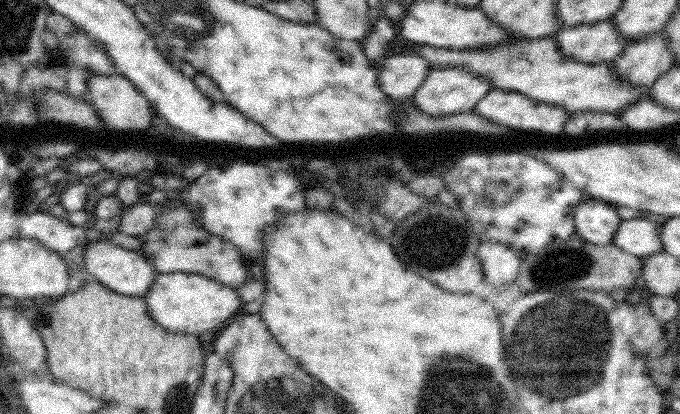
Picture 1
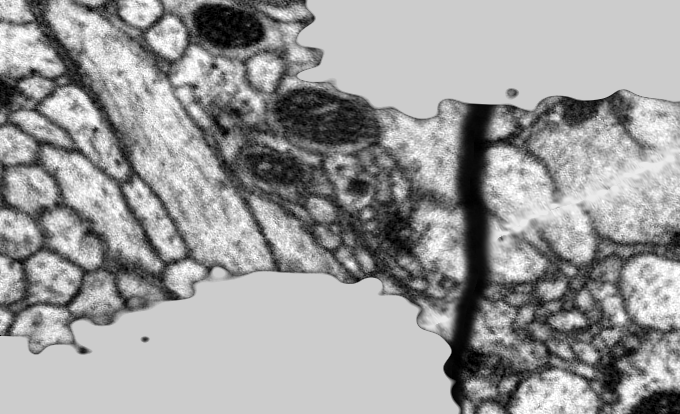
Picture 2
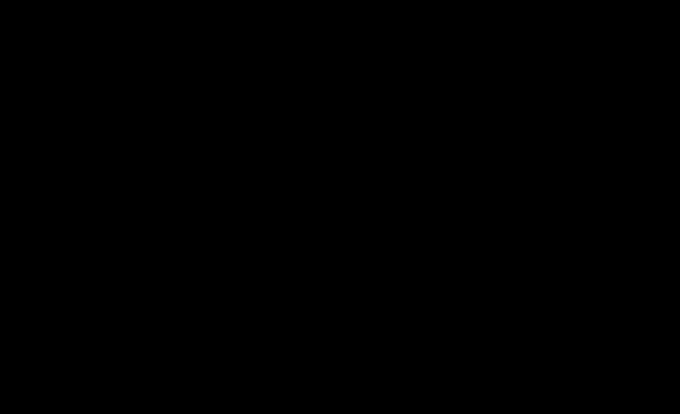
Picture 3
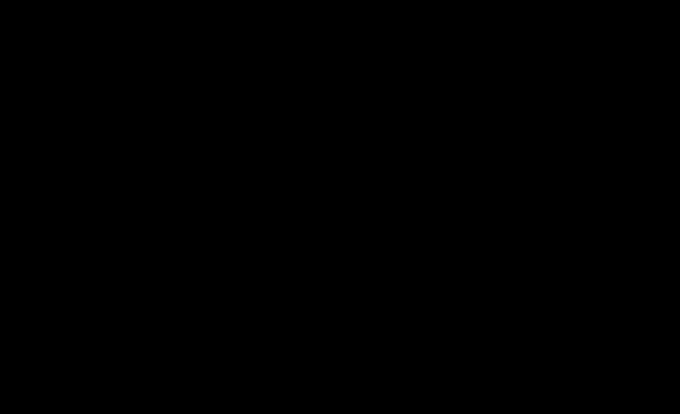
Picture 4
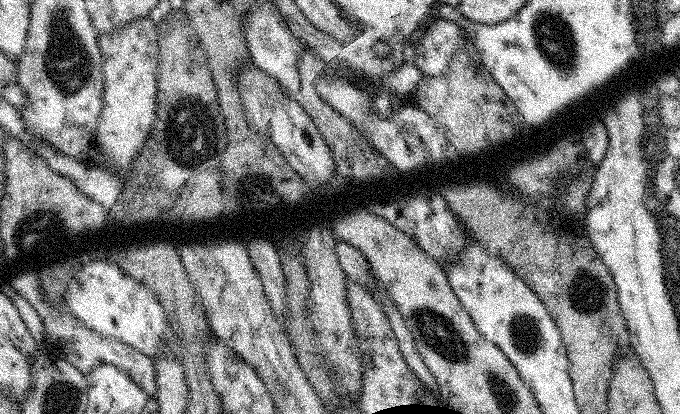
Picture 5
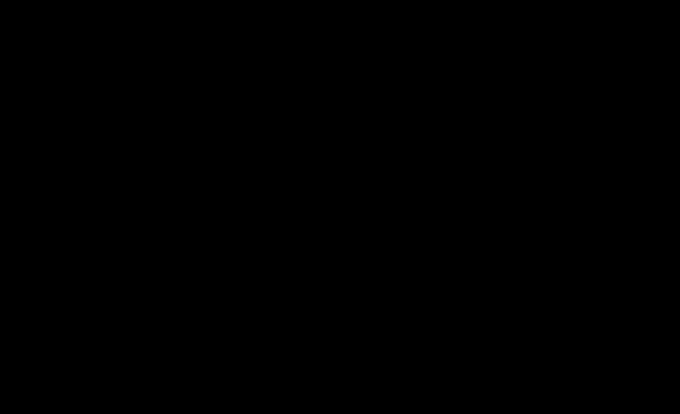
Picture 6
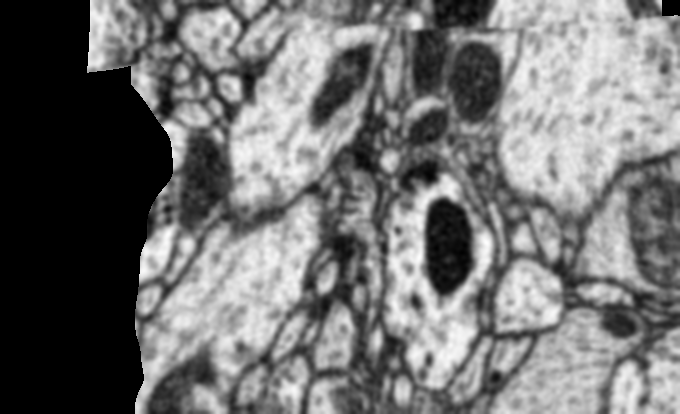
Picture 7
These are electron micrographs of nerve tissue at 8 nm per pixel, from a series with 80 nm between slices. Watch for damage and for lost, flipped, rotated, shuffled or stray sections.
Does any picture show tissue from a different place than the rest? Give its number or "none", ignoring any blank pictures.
5

